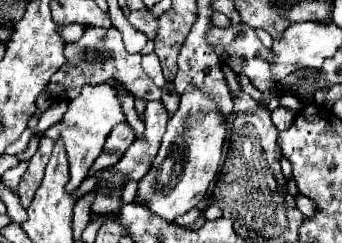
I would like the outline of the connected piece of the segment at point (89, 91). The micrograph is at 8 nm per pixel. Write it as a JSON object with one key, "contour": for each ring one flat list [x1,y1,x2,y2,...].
{"contour":[[107,83,101,85,85,85,81,89,81,95,71,99,67,103,67,111,63,115,63,119,55,125,51,125,43,137,51,137,53,141,57,141,59,137,63,139,67,157,69,157,69,183,67,183,67,191,75,191,79,187,79,183,85,179,87,169,93,165,93,161,99,157,103,145,105,145,105,137,109,135,109,131,117,125,117,123,125,123,125,113,119,105,117,93,113,87,109,87]]}

